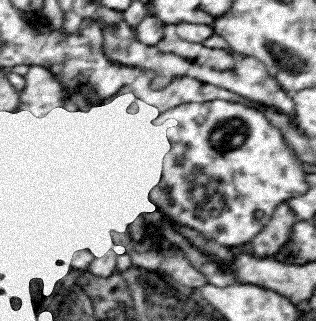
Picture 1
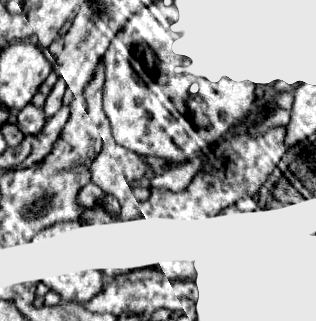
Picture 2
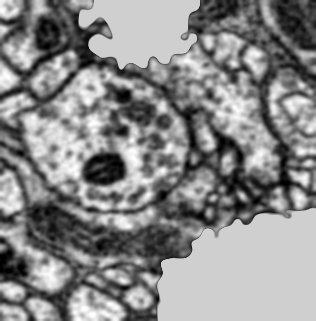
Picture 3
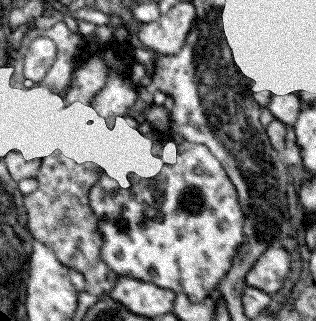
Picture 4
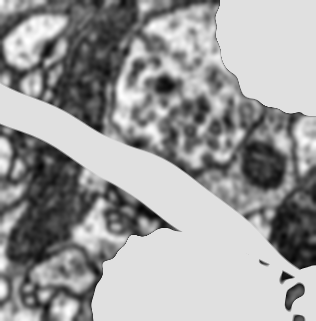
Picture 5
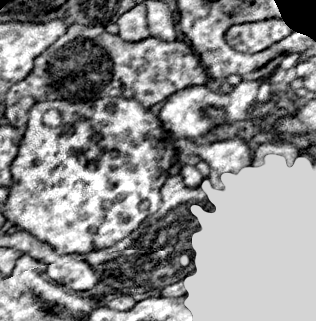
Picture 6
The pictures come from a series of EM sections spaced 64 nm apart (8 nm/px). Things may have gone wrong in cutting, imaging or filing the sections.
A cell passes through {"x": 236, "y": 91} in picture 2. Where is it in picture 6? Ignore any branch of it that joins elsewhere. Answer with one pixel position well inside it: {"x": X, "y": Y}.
{"x": 86, "y": 184}

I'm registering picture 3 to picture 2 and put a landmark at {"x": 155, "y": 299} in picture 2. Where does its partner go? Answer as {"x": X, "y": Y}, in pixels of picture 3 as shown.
{"x": 264, "y": 158}

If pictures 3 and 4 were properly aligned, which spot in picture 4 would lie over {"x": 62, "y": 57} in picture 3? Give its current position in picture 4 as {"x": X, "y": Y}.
{"x": 123, "y": 297}

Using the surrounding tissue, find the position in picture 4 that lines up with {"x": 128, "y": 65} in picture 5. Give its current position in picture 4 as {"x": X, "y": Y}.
{"x": 229, "y": 194}

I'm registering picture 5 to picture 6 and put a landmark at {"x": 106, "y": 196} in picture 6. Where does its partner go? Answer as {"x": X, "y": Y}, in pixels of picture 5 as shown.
{"x": 158, "y": 89}

